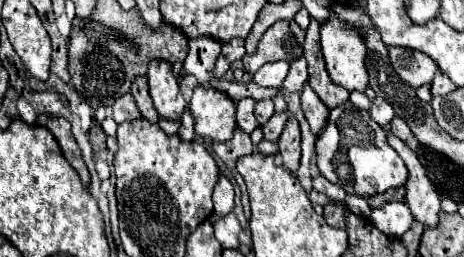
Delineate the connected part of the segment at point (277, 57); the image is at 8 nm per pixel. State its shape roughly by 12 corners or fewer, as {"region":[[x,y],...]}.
{"region":[[278,20],[264,32],[256,52],[242,58],[254,74],[268,62],[302,56],[304,30]]}

